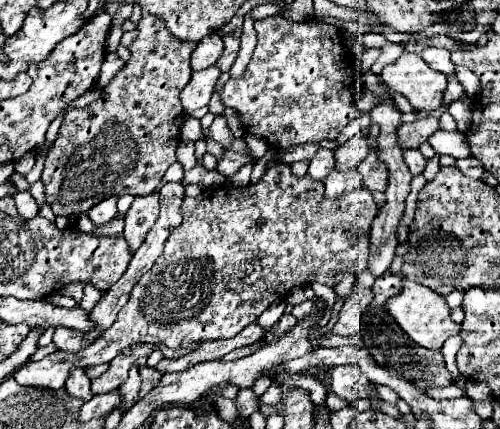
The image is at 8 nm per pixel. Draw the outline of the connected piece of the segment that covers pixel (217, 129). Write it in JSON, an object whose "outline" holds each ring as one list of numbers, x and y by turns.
{"outline":[[224,116,214,118,210,128,202,130,202,140,214,140,214,142,220,142,220,144,230,144,234,140,234,136,230,134,230,130,226,126,226,118]]}

